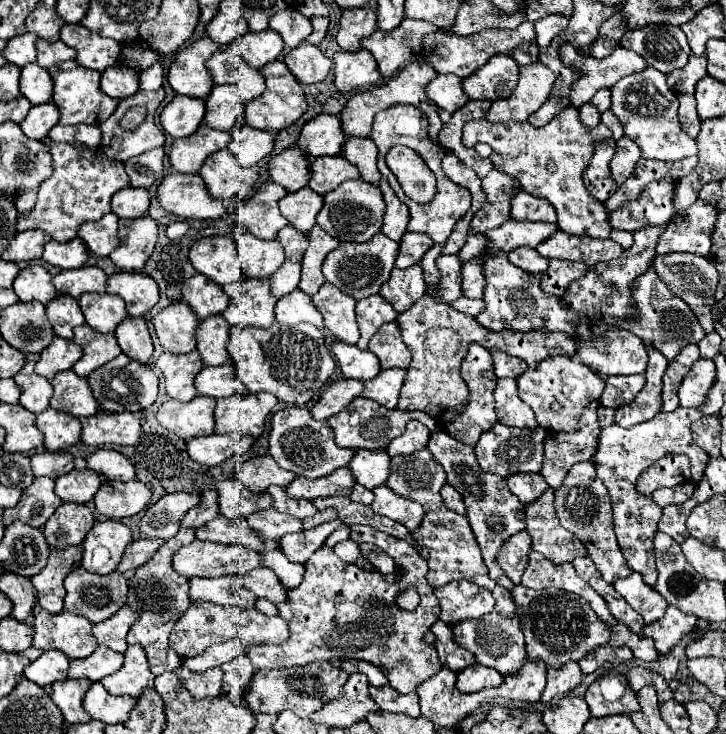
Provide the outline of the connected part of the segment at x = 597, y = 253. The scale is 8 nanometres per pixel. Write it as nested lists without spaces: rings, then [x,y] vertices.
[[[556,231],[550,239],[540,243],[536,251],[546,259],[580,261],[580,263],[586,263],[588,267],[600,261],[618,259],[624,253],[624,249],[612,239],[592,239],[586,235],[578,237],[578,235],[568,235],[562,231]]]

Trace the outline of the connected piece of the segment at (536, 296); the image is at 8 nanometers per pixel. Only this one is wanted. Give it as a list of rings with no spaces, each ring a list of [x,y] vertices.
[[[502,253],[484,261],[484,275],[488,281],[484,293],[486,309],[476,317],[482,327],[494,329],[494,333],[500,333],[502,329],[518,329],[518,333],[528,333],[534,329],[546,329],[546,333],[562,331],[566,335],[576,333],[578,315],[570,309],[570,305],[566,305],[560,297],[544,293],[536,275],[518,269]]]

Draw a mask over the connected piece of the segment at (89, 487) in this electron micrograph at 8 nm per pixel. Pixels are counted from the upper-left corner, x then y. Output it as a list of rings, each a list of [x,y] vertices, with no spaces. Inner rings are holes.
[[[74,469],[68,475],[56,479],[56,495],[62,501],[88,503],[96,495],[100,485],[100,475],[92,469]]]

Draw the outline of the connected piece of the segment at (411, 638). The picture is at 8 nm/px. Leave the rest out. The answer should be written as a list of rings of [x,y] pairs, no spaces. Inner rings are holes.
[[[390,537],[390,541],[394,545],[390,545],[390,555],[396,559],[398,571],[400,571],[400,579],[396,583],[388,583],[384,579],[382,573],[370,573],[364,569],[358,569],[352,563],[344,563],[340,561],[334,551],[330,547],[322,547],[314,553],[314,557],[310,557],[306,561],[306,573],[304,573],[304,581],[296,587],[288,591],[288,599],[278,605],[280,617],[282,619],[290,619],[290,631],[292,637],[290,641],[274,647],[274,645],[256,645],[256,647],[248,647],[246,655],[250,657],[254,669],[284,669],[284,667],[298,667],[298,665],[306,665],[310,661],[330,661],[330,659],[364,659],[370,661],[374,665],[378,665],[384,675],[388,677],[390,687],[394,687],[398,693],[412,693],[418,689],[418,685],[426,679],[430,679],[434,673],[438,673],[438,669],[442,669],[442,663],[438,661],[438,653],[434,647],[426,645],[422,641],[422,637],[430,631],[430,627],[438,621],[438,613],[440,613],[440,605],[438,599],[434,595],[434,589],[426,583],[424,575],[428,571],[426,559],[418,557],[418,551],[400,539]],[[408,585],[414,585],[420,593],[420,605],[416,607],[414,613],[400,613],[394,605],[394,597],[406,589]]]

